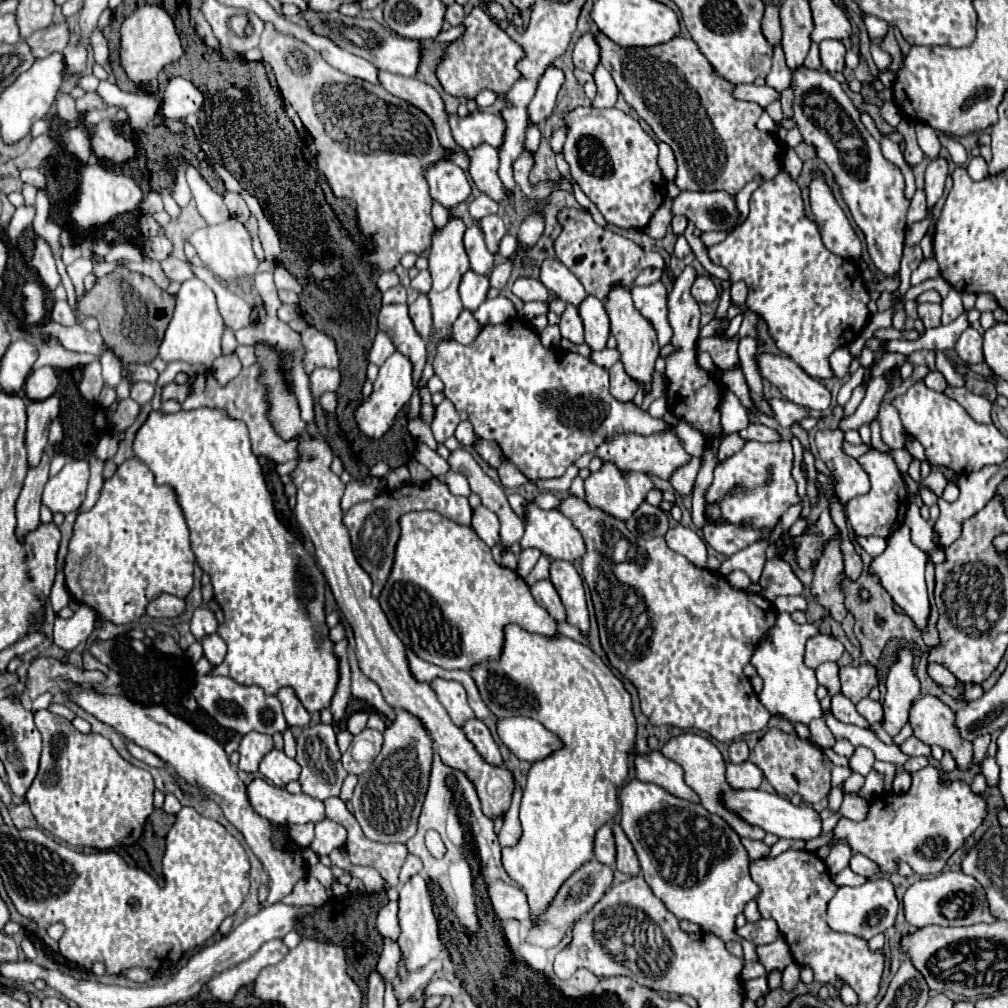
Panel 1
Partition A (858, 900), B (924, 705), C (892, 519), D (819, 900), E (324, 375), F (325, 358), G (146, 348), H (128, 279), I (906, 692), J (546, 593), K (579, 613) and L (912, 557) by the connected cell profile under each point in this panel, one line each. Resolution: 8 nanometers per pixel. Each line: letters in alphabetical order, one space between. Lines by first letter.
A
B
C
D
E
F
G H
I
J
K
L

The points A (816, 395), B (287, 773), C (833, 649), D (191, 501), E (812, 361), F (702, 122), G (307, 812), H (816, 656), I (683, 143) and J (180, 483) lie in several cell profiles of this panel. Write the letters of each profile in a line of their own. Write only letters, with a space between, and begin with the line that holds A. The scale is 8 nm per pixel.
A
B
C H
D J
E
F I
G

